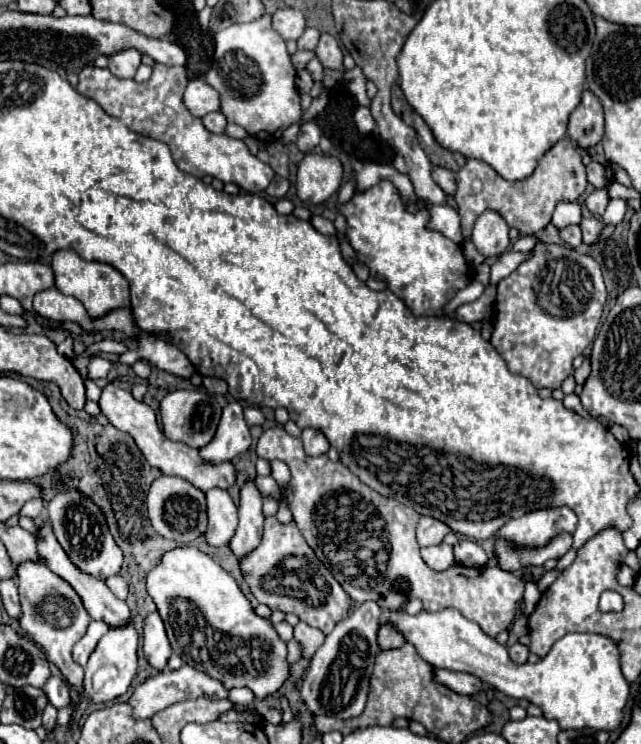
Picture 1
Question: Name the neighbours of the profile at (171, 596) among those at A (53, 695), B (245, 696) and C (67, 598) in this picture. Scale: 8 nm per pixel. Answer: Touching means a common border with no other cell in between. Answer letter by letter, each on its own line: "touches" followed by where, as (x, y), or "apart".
A: apart
B: touches (246, 687)
C: apart

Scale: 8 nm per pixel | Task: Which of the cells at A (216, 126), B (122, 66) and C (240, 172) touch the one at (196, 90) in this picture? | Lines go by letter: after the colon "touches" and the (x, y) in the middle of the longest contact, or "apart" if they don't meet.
A: touches (209, 113)
B: apart
C: touches (185, 105)

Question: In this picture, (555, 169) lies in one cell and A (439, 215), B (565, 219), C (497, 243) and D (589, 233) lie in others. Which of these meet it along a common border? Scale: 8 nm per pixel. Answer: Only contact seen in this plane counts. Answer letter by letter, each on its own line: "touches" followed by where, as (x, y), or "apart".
A: touches (460, 226)
B: touches (556, 206)
C: touches (482, 213)
D: apart

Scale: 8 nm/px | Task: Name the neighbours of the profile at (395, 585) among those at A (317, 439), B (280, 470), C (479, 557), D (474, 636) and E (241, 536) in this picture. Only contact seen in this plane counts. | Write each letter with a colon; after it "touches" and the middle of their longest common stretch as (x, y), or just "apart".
A: touches (306, 452)
B: touches (288, 469)
C: touches (471, 567)
D: touches (464, 617)
E: touches (258, 489)

